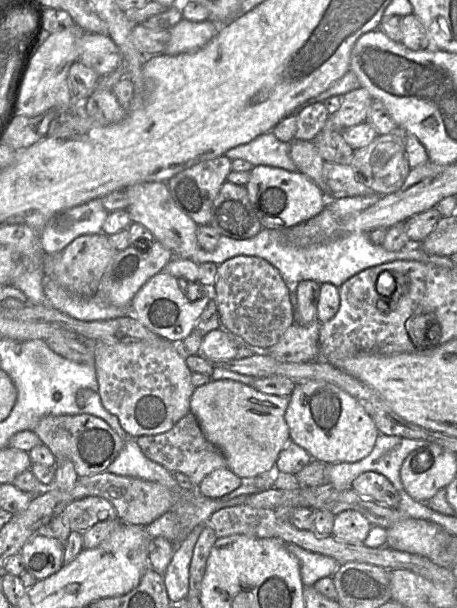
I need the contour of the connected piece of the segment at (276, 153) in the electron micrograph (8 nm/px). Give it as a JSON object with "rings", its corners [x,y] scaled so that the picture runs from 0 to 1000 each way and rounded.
{"rings":[[[582,217],[538,237],[505,243],[495,257],[505,265],[538,263],[554,273],[578,271],[635,283],[652,281],[635,258],[635,235],[613,232],[595,217]]]}

